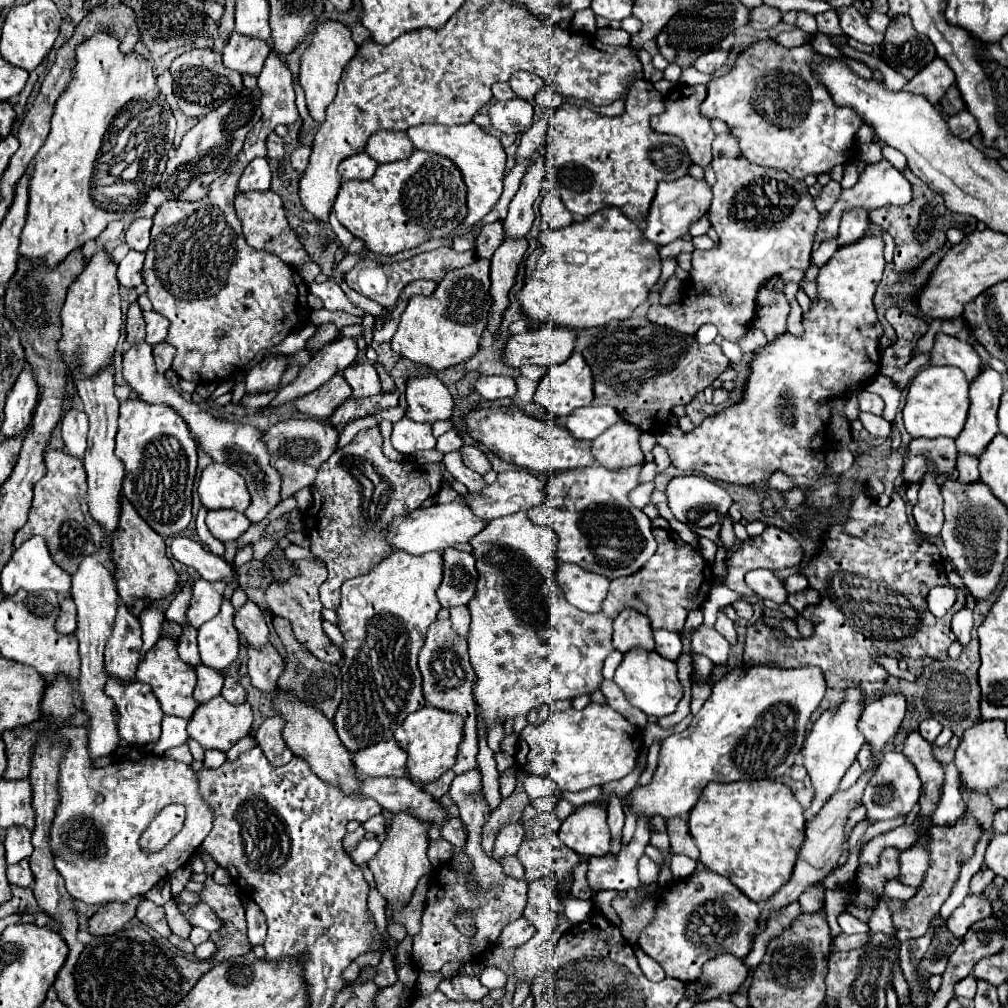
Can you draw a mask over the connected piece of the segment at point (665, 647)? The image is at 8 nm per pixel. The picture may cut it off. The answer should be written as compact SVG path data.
M653 630L655 636L655 652L661 654L663 658L675 662L681 652L683 652L683 644L681 644L681 634L677 632L669 632L669 630Z

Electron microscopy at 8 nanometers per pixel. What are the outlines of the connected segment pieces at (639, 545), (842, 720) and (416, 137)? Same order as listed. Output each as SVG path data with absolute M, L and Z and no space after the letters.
M587 466L579 470L565 470L565 472L555 472L549 482L547 482L547 498L541 506L531 508L529 520L541 526L549 526L557 536L557 558L561 562L571 562L587 572L601 574L609 580L621 578L621 576L631 576L647 564L647 560L655 554L657 542L651 534L651 520L629 502L629 492L639 484L639 470L641 466L633 466L627 470L611 472L603 466Z
M847 688L845 692L845 700L841 706L837 706L835 710L825 710L813 724L811 732L807 734L805 738L805 744L801 748L801 754L803 754L803 766L813 782L813 788L815 788L815 800L809 808L809 814L817 814L823 804L829 800L829 796L837 790L843 774L847 772L847 768L855 762L857 758L857 752L861 750L861 746L865 744L863 740L863 734L857 732L857 722L859 722L859 716L865 708L865 696L863 696L863 690L861 688Z
M431 124L431 126L415 126L407 128L405 132L409 140L413 142L415 148L443 154L451 158L455 164L459 164L459 170L463 172L463 180L467 184L467 208L469 214L463 220L467 226L473 226L477 220L481 220L499 200L503 192L503 176L505 176L505 150L501 142L485 134L477 124L457 124L457 126L441 126L441 124Z

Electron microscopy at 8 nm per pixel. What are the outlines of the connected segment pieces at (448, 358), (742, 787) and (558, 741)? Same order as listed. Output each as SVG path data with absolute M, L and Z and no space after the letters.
M477 258L471 266L449 272L437 284L433 296L413 296L401 314L395 336L391 338L391 350L415 364L427 366L431 372L447 370L475 356L491 308L491 280L487 272L489 260Z
M711 782L691 808L687 826L707 870L727 876L749 900L765 902L791 878L805 832L803 814L803 806L783 782Z
M587 704L583 710L553 712L539 726L525 726L517 744L517 766L523 772L551 776L559 790L579 792L627 776L643 748L643 732L607 704Z

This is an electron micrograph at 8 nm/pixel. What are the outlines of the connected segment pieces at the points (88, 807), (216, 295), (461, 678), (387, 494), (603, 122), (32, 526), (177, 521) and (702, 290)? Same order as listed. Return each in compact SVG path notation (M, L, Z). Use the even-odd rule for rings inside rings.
M65 726L57 730L53 736L67 744L67 750L59 762L58 790L59 804L56 816L50 829L50 843L55 870L61 872L65 880L65 890L85 904L107 904L111 900L129 900L133 896L147 894L163 876L169 878L177 868L185 866L191 856L197 852L201 842L213 828L213 812L211 806L201 798L197 774L187 764L149 764L149 756L141 760L119 758L103 768L95 768L89 762L87 752L87 726ZM103 796L103 802L95 802L95 798ZM183 804L187 808L187 818L183 830L161 850L155 854L145 854L139 846L139 836L149 826L153 816L169 806Z
M271 50L271 56L267 56L257 76L257 86L263 94L263 118L247 134L235 164L219 180L211 182L205 200L165 200L153 216L143 278L153 310L169 320L165 342L177 350L171 368L183 380L197 384L227 380L257 360L259 352L279 344L287 334L307 322L309 290L303 278L295 268L279 260L279 256L247 246L233 208L243 168L251 160L267 156L267 134L275 126L291 124L299 118L291 78L287 62ZM217 332L225 332L223 338Z
M435 620L431 624L431 628L425 634L425 644L419 652L419 670L423 674L423 696L427 700L427 704L441 708L441 710L449 710L449 712L457 712L465 718L465 738L459 746L459 756L457 762L453 766L455 774L465 774L471 768L477 768L477 722L475 722L475 700L471 694L471 688L475 684L475 672L469 664L469 654L467 654L467 640L463 636L459 636L453 628L451 628L451 620Z
M379 428L361 430L347 446L337 448L319 468L311 486L313 504L305 510L305 530L311 538L311 552L327 564L329 576L319 588L325 608L335 610L341 600L339 586L347 578L367 574L393 548L385 540L385 528L395 516L417 510L427 498L435 496L443 482L441 462L419 464L413 460L393 462L381 452Z
M635 80L631 84L627 102L625 102L625 112L615 118L601 116L585 106L571 106L563 104L561 108L552 112L549 116L549 130L546 134L546 145L549 148L549 158L547 158L547 178L551 174L555 190L559 190L563 204L569 208L577 217L585 218L591 216L593 212L605 208L605 206L617 206L623 210L623 214L635 222L641 222L647 218L651 200L655 196L657 184L661 180L677 180L687 174L691 158L683 146L683 142L675 136L669 134L659 134L651 130L649 118L653 114L661 114L665 110L663 94L659 94L651 82L647 80Z
M47 450L45 466L47 466L47 474L35 484L35 496L33 496L33 506L29 510L29 518L25 526L17 530L13 548L19 548L19 544L39 534L47 540L47 548L55 564L59 564L59 568L63 568L67 574L75 574L79 562L101 546L105 532L91 518L87 504L83 500L83 492L87 490L87 484L85 484L85 468L81 460L73 458L63 450Z
M125 400L125 402L121 404L119 432L117 432L115 442L117 442L115 454L117 454L117 458L125 464L125 472L127 472L125 482L123 482L123 496L133 504L133 508L139 512L139 516L141 516L157 534L161 534L165 540L169 540L171 536L181 534L181 532L189 526L189 522L191 522L191 490L193 490L193 480L195 480L195 470L197 470L197 442L193 440L193 436L191 436L187 424L183 422L183 418L181 418L175 410L171 410L169 406L163 406L163 404L145 404L143 400Z
M731 132L717 134L713 140L713 170L717 182L713 186L709 220L721 242L717 248L693 252L691 288L685 298L669 306L653 304L647 310L647 318L653 324L683 334L695 334L703 324L713 322L725 340L737 342L751 326L755 296L765 278L783 274L789 268L809 268L813 236L821 214L815 210L813 196L803 180L751 164Z

